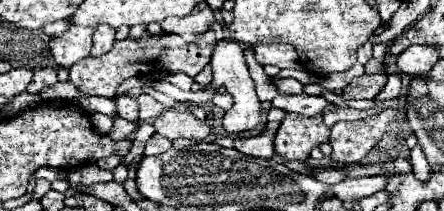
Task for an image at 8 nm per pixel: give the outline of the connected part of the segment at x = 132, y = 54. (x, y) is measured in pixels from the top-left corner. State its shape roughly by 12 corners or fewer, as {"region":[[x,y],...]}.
{"region":[[212,30],[190,43],[163,31],[69,69],[85,95],[113,99],[125,79],[195,75],[211,61]]}

